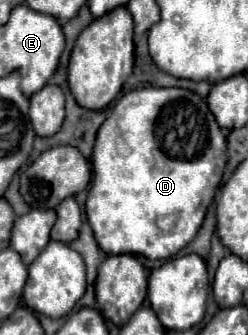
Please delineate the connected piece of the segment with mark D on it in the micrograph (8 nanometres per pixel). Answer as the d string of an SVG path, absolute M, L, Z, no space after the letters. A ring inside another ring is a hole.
M153 86L127 92L99 128L91 158L93 184L87 194L85 212L99 248L105 254L143 254L151 260L167 260L177 254L195 238L199 226L203 224L205 212L223 178L225 162L225 134L201 96L185 88ZM161 214L177 216L177 224L169 234L163 234L155 222Z

